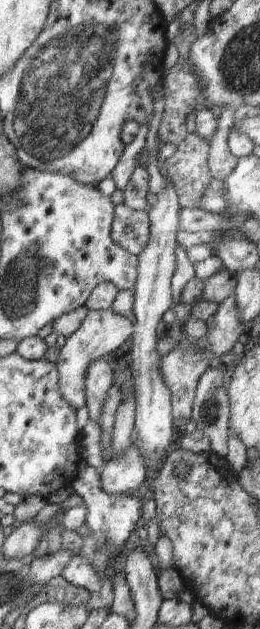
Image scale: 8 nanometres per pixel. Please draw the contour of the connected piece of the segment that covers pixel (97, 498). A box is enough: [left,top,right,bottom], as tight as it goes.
[73,460,142,572]

